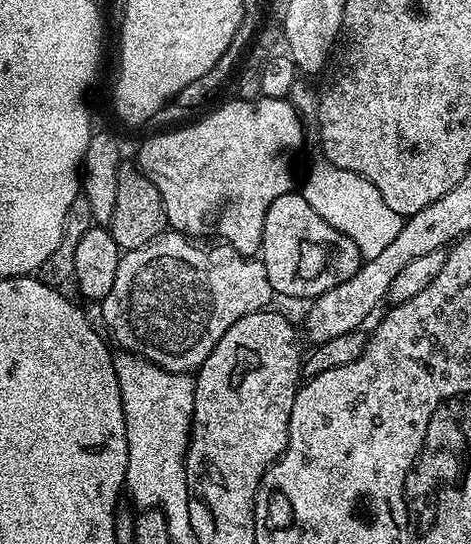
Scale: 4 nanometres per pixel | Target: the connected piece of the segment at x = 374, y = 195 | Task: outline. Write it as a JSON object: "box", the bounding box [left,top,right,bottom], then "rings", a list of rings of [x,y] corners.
{"box":[301,159,404,258],"rings":[[[319,159],[308,171],[301,192],[309,207],[313,207],[313,211],[317,211],[317,215],[321,215],[321,219],[325,219],[329,227],[337,227],[341,235],[357,243],[360,258],[381,255],[381,251],[385,251],[385,247],[389,247],[389,243],[397,239],[397,231],[401,231],[403,226],[404,218],[388,207],[385,199],[381,199],[381,191],[377,191],[377,187],[373,187],[369,179],[353,171],[339,169],[326,159]]]}

